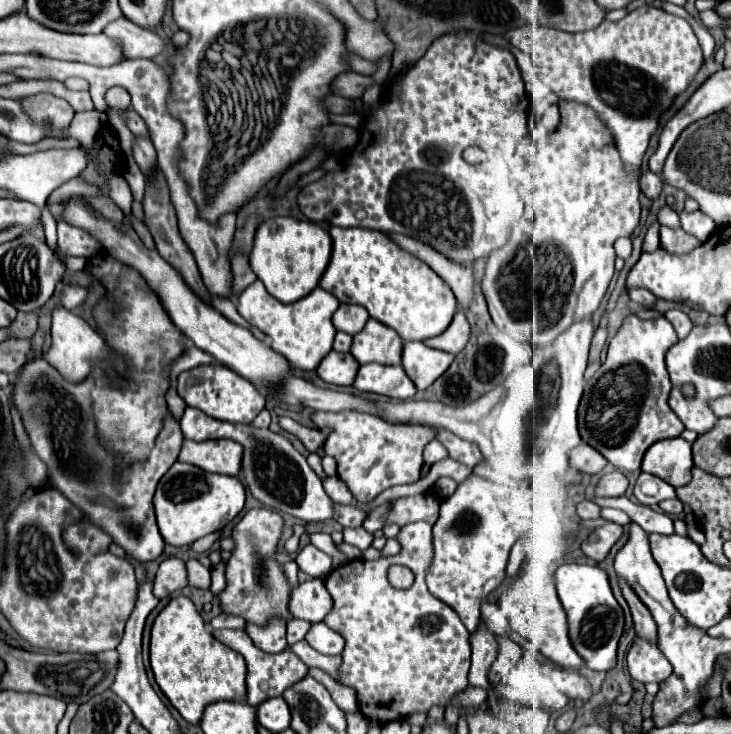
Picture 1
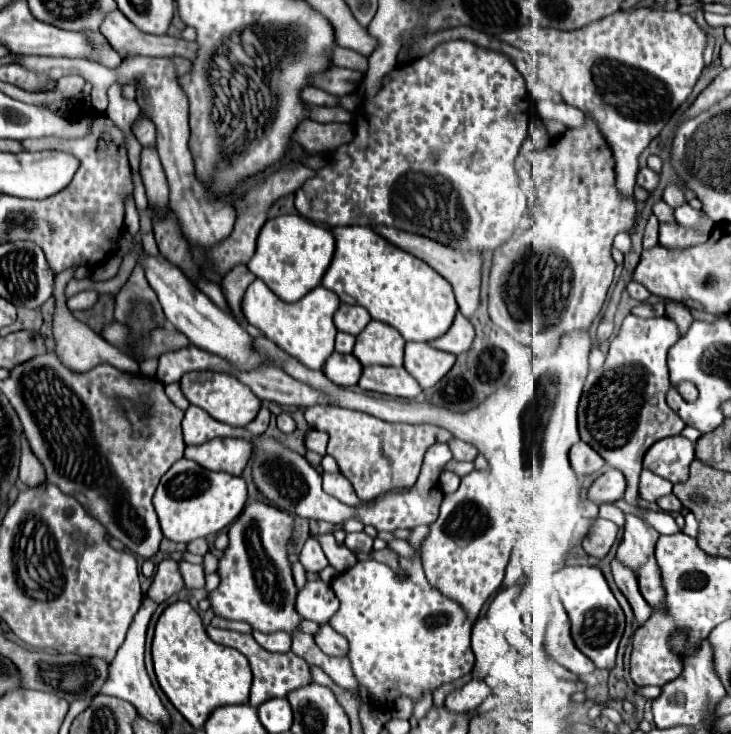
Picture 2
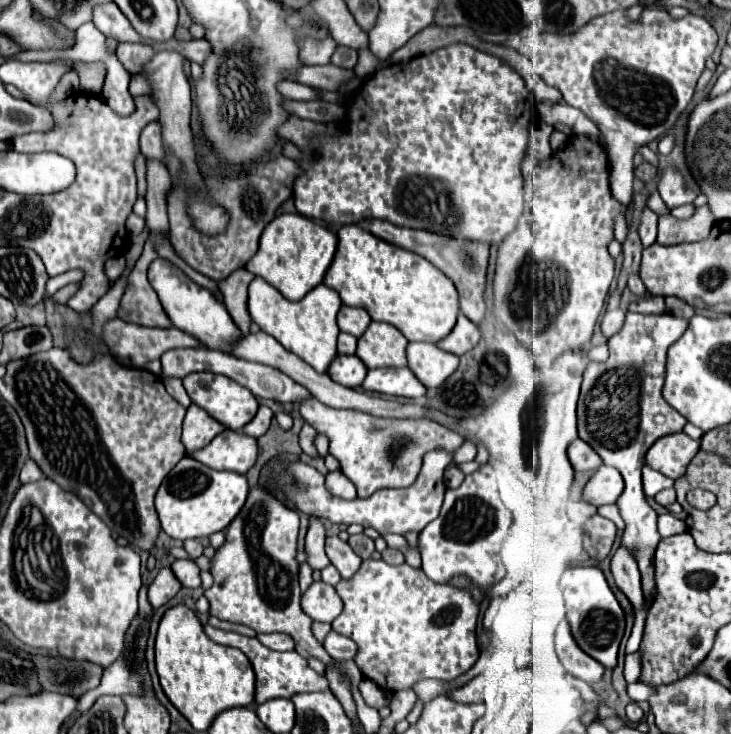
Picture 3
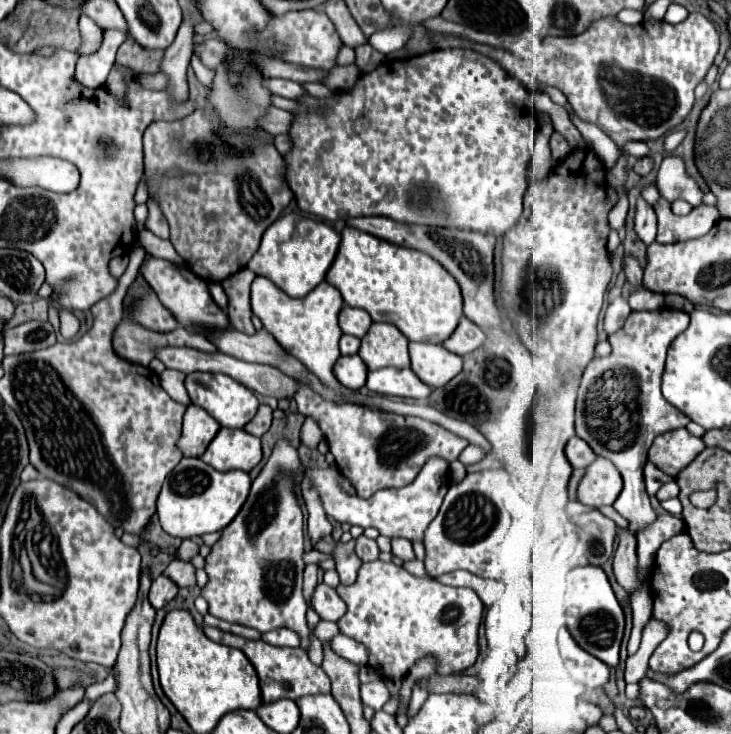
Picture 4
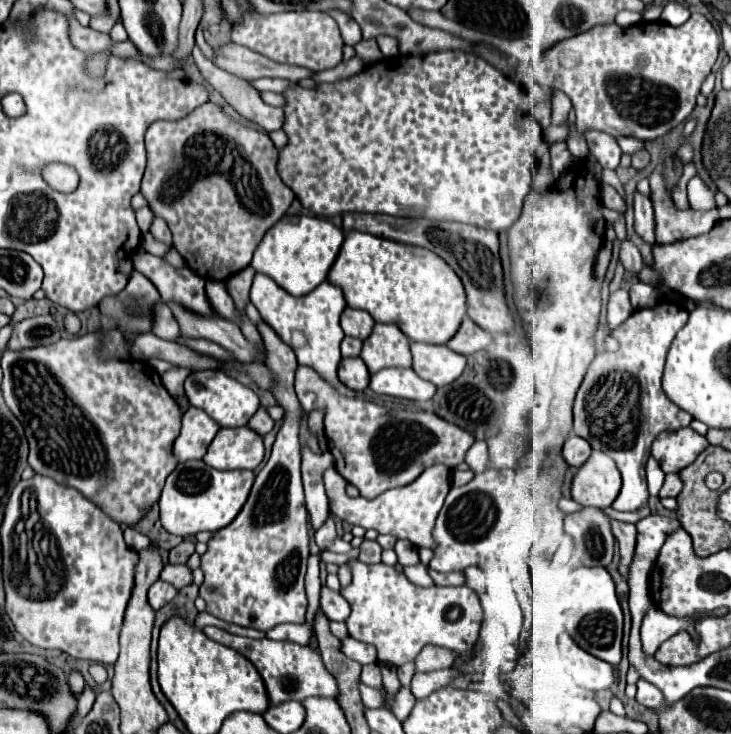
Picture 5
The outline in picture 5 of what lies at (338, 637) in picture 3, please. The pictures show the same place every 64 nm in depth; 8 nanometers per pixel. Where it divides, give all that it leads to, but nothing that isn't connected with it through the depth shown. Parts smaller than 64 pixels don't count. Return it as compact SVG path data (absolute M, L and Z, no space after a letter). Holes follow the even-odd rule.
M350 636L342 638L340 642L342 642L340 648L342 648L342 652L348 658L352 658L352 660L356 660L360 664L372 664L372 662L376 662L376 648L364 644L364 642L358 642L358 640L350 638Z

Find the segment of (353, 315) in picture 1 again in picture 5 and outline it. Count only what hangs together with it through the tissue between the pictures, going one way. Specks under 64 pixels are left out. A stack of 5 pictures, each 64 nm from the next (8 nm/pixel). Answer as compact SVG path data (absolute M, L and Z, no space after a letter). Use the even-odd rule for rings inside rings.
M346 308L340 316L340 324L342 324L342 330L348 334L348 336L354 336L354 338L360 338L360 340L366 340L374 328L374 318L366 312L366 310L352 310L352 308Z

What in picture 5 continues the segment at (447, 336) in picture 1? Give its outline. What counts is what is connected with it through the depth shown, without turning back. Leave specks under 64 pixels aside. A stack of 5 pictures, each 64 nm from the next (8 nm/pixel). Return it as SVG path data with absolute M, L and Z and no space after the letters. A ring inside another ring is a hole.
M466 318L462 326L458 328L458 332L454 334L454 338L446 346L462 356L470 356L478 350L484 350L490 342L492 342L492 336L480 326L476 326L470 318Z

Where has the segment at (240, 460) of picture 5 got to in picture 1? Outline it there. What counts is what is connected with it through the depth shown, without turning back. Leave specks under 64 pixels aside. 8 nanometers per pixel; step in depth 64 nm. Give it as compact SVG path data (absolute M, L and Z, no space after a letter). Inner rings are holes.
M226 438L203 442L184 440L178 462L188 462L204 472L238 476L242 464L242 446Z

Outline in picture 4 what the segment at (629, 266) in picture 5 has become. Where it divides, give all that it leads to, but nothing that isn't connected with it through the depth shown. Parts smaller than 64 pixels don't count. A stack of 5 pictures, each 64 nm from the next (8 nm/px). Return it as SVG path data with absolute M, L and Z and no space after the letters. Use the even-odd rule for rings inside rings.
M626 256L626 278L634 288L642 288L642 268L634 256Z

